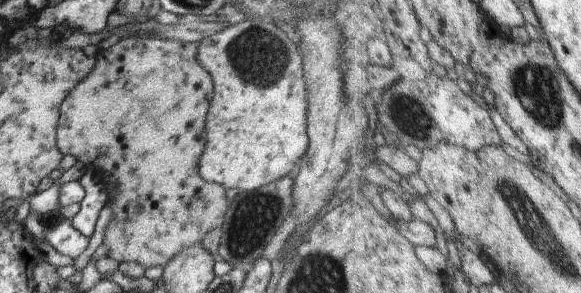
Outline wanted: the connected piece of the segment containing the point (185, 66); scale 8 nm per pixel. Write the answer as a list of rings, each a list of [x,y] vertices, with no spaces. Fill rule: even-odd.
[[[129,34],[126,38],[120,39],[119,43],[110,47],[108,50],[98,50],[95,54],[95,64],[90,73],[82,78],[62,100],[59,107],[57,134],[55,136],[55,145],[62,155],[70,155],[81,162],[86,170],[90,170],[96,180],[100,180],[100,184],[106,189],[113,189],[116,194],[113,197],[106,198],[106,203],[111,207],[112,216],[104,227],[104,238],[102,244],[107,248],[106,258],[116,262],[117,264],[124,262],[136,262],[143,269],[159,266],[164,268],[170,258],[174,254],[178,254],[180,250],[192,246],[192,244],[201,244],[206,236],[206,232],[221,228],[224,212],[228,208],[226,201],[226,189],[218,184],[208,182],[200,178],[200,174],[196,172],[196,160],[200,150],[204,148],[204,122],[206,112],[212,100],[214,90],[212,87],[212,76],[196,62],[196,43],[180,42],[180,40],[168,40],[166,38],[142,38],[138,34]],[[142,108],[150,108],[150,112],[160,112],[160,118],[150,118],[154,122],[150,122],[150,128],[142,128]]]

